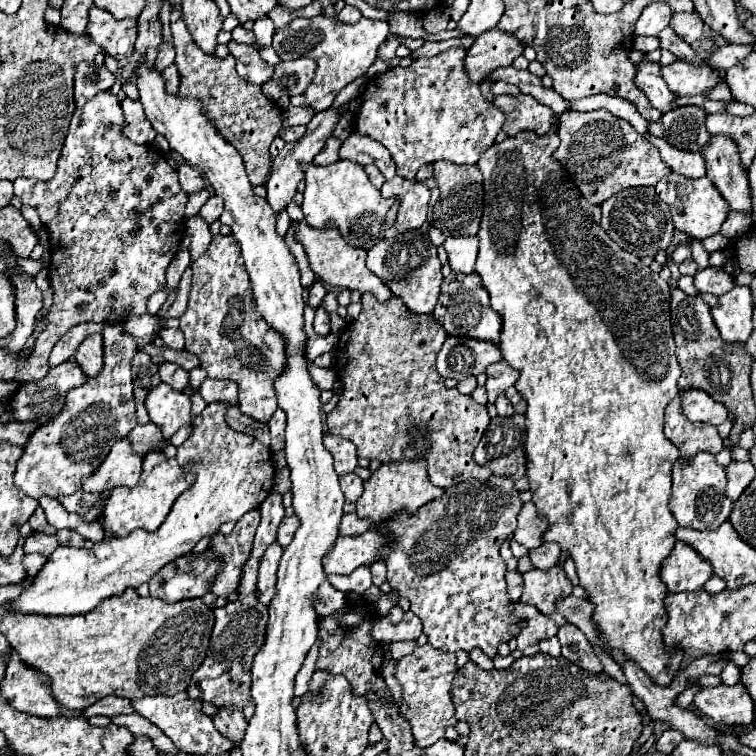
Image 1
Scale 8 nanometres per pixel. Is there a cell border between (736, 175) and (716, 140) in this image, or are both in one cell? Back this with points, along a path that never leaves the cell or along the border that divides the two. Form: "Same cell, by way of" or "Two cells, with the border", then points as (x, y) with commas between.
Same cell, by way of (734, 171)

